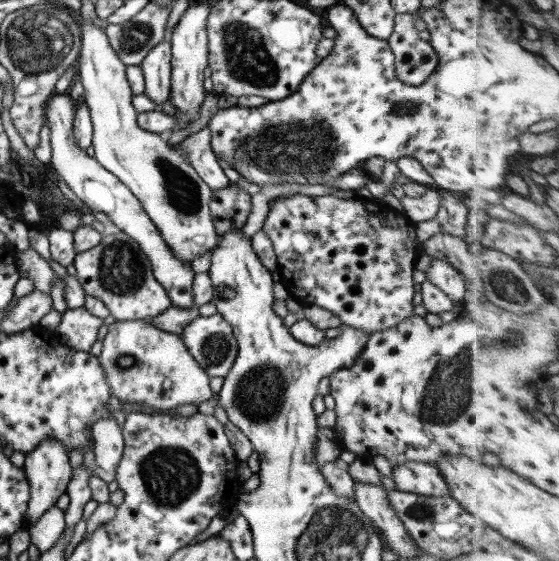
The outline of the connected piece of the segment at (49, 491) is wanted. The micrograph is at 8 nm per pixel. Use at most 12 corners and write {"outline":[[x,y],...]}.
{"outline":[[45,438],[25,456],[30,498],[24,528],[67,492],[65,446]]}

